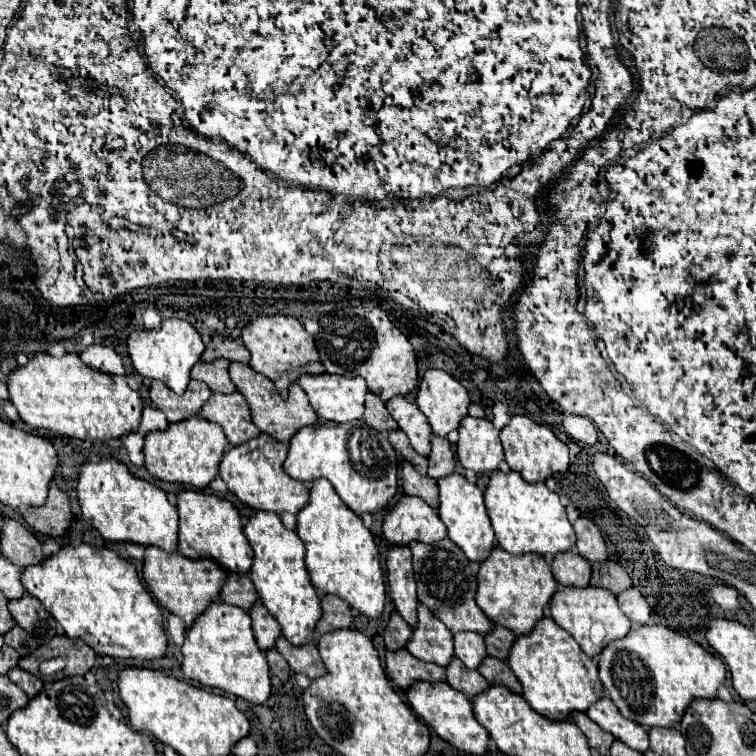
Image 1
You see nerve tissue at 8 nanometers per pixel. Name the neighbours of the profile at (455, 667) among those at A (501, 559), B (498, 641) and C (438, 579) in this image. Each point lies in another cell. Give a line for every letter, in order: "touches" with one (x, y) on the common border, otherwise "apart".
A: apart
B: apart
C: apart

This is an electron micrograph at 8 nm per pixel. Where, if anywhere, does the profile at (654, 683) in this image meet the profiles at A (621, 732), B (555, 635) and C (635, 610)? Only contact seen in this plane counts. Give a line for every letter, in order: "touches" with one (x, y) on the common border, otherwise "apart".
A: touches (623, 715)
B: touches (600, 680)
C: touches (641, 625)

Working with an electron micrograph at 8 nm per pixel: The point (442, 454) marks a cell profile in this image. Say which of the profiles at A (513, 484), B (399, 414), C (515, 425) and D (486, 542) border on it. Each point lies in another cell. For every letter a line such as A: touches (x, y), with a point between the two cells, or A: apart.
A: apart
B: touches (430, 446)
C: apart
D: touches (446, 476)

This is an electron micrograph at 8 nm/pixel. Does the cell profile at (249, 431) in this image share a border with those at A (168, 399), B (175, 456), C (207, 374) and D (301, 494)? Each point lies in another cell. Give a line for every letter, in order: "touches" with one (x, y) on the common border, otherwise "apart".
A: touches (205, 403)
B: touches (219, 425)
C: touches (224, 393)
D: touches (244, 441)

